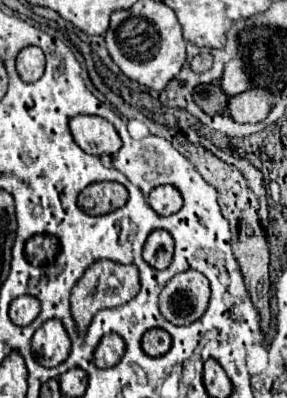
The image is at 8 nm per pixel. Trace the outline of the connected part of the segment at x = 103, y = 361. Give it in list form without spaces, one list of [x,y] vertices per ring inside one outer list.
[[[109,333],[101,339],[97,351],[95,351],[95,365],[105,369],[119,363],[121,355],[125,353],[125,341],[117,333]]]

